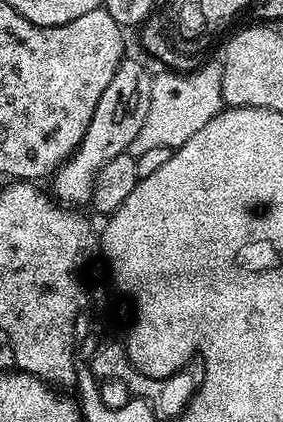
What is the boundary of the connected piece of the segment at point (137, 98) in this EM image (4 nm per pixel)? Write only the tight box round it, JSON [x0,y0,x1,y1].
[53,58,151,207]

